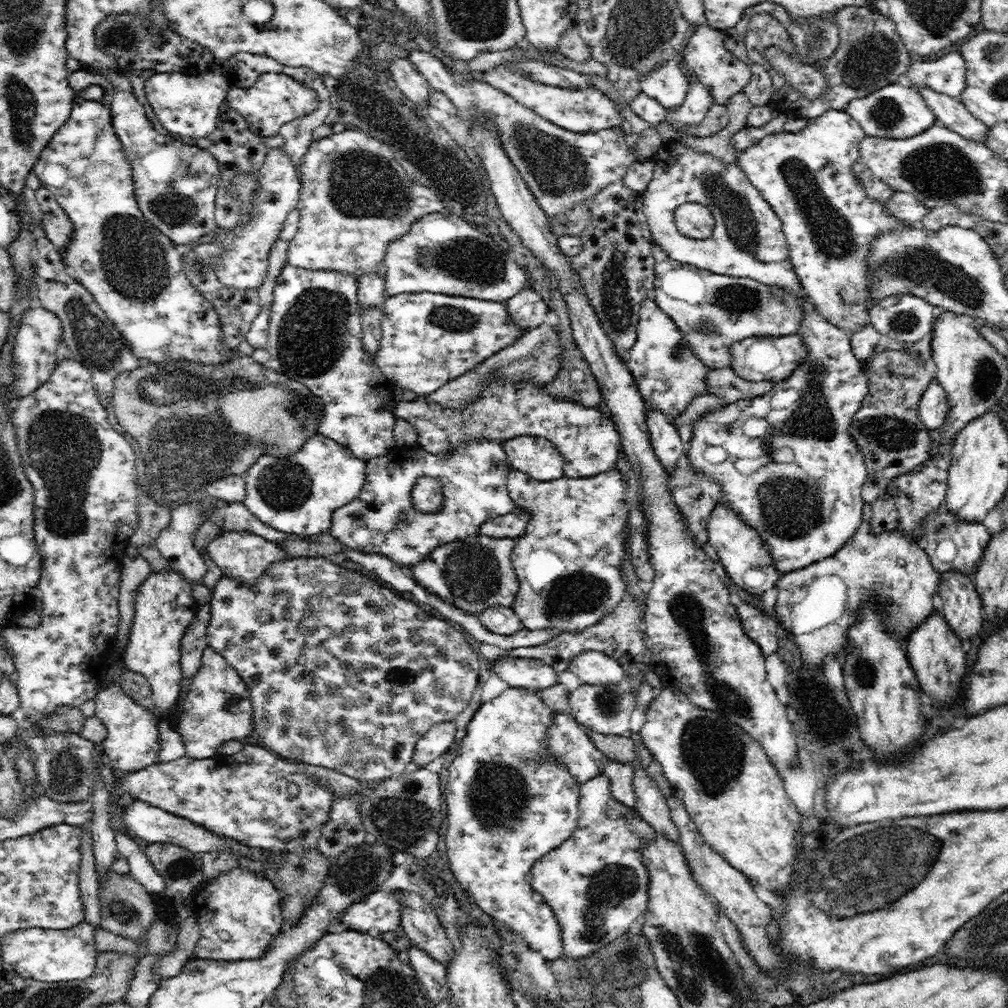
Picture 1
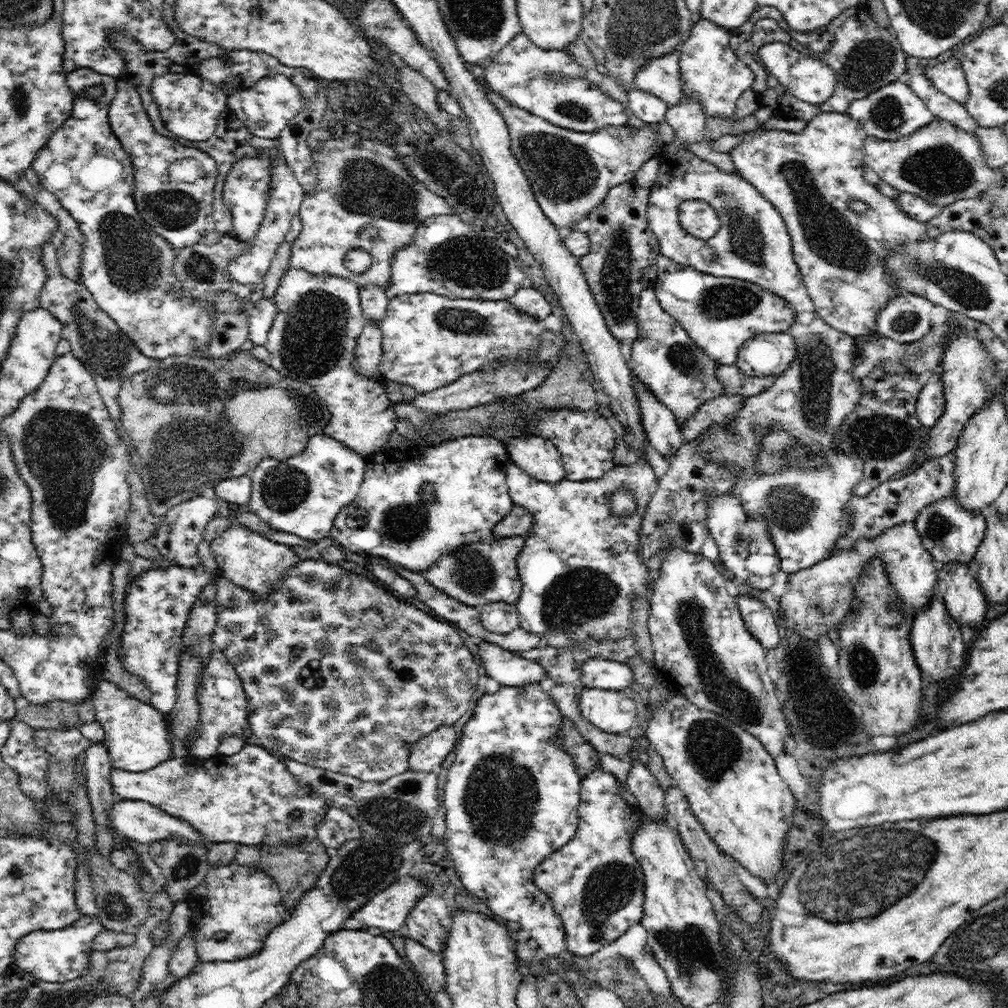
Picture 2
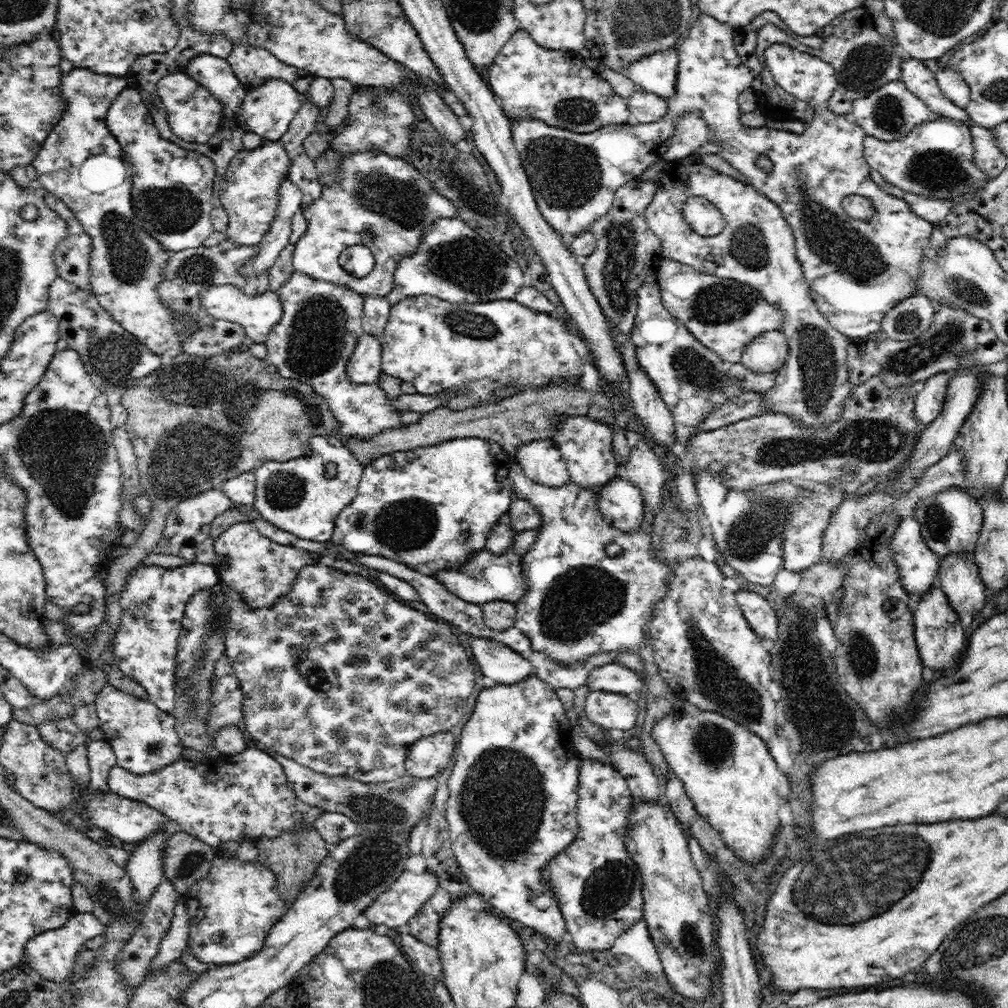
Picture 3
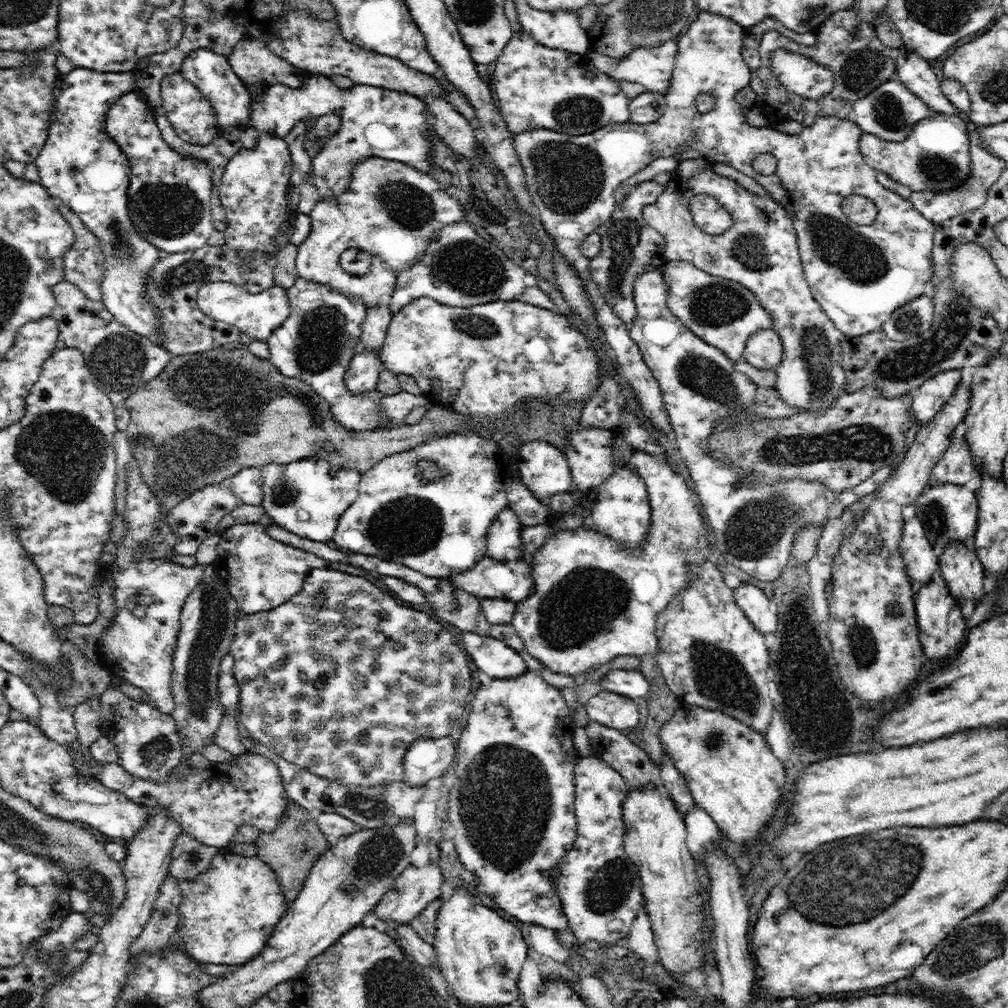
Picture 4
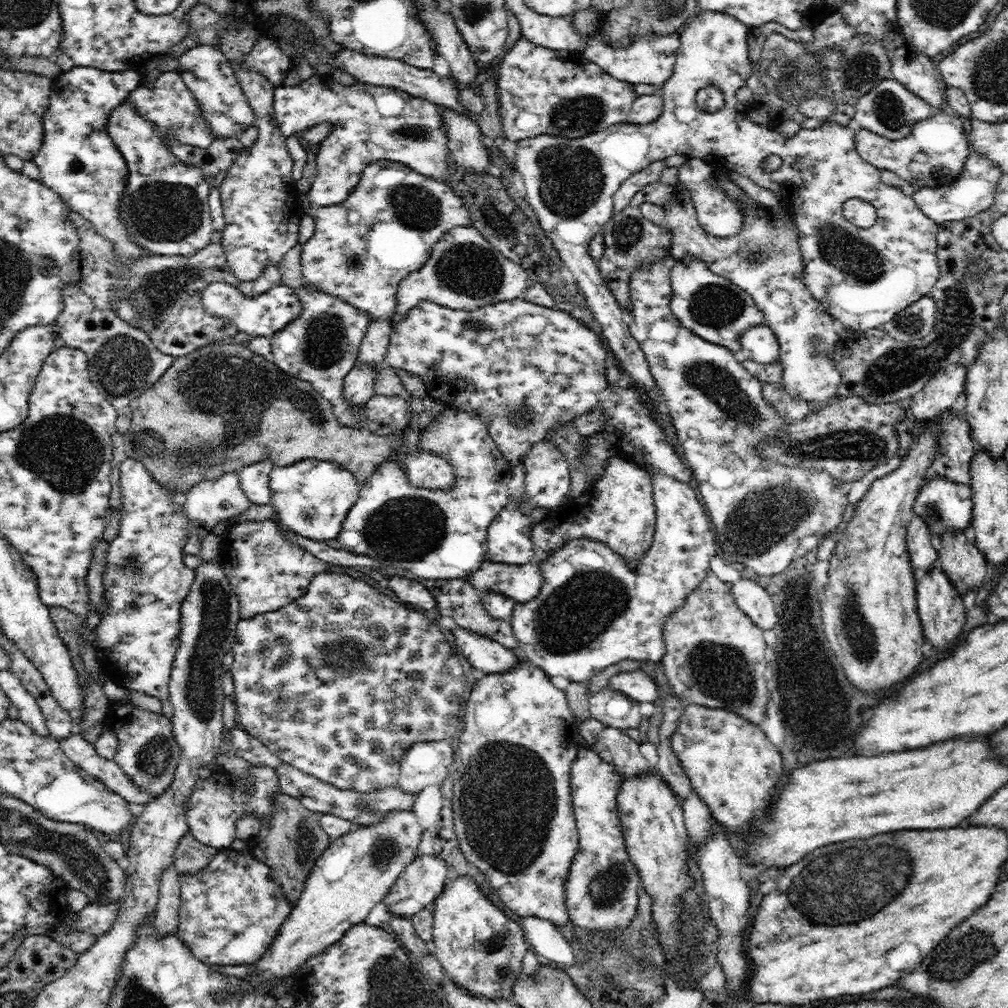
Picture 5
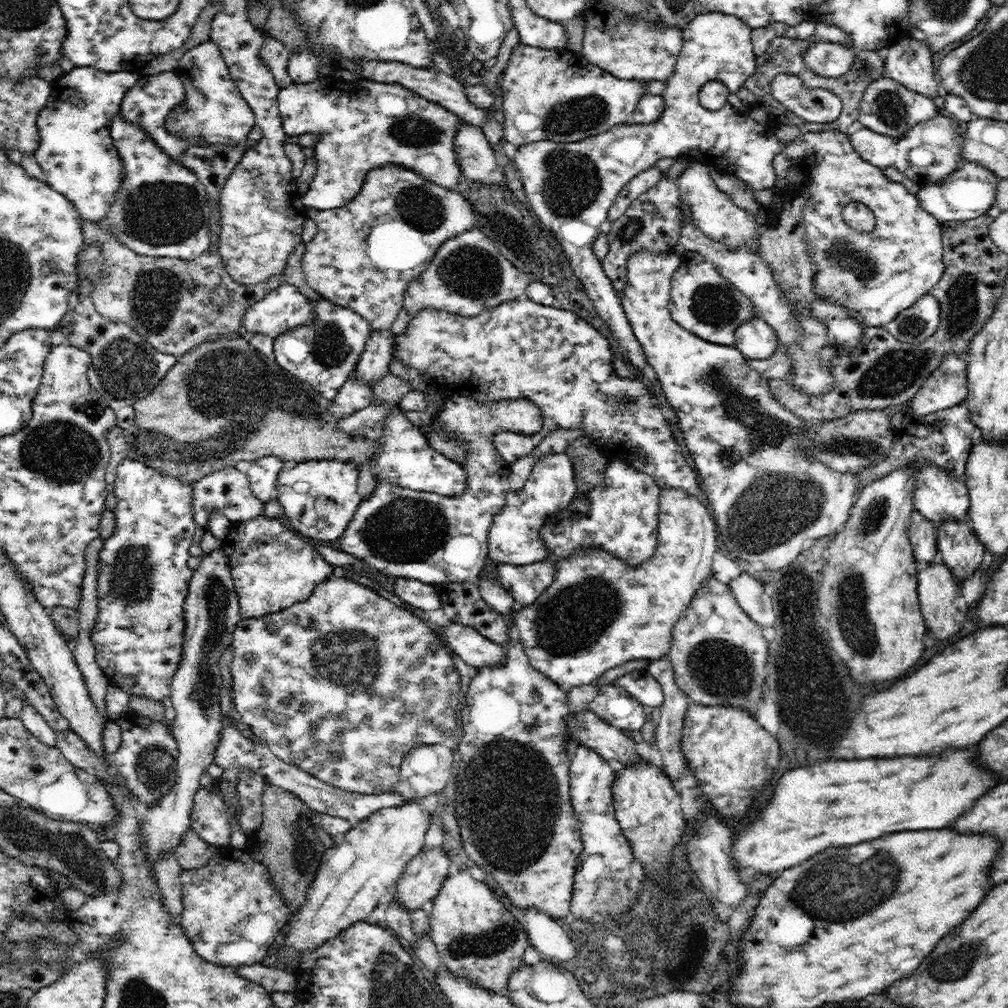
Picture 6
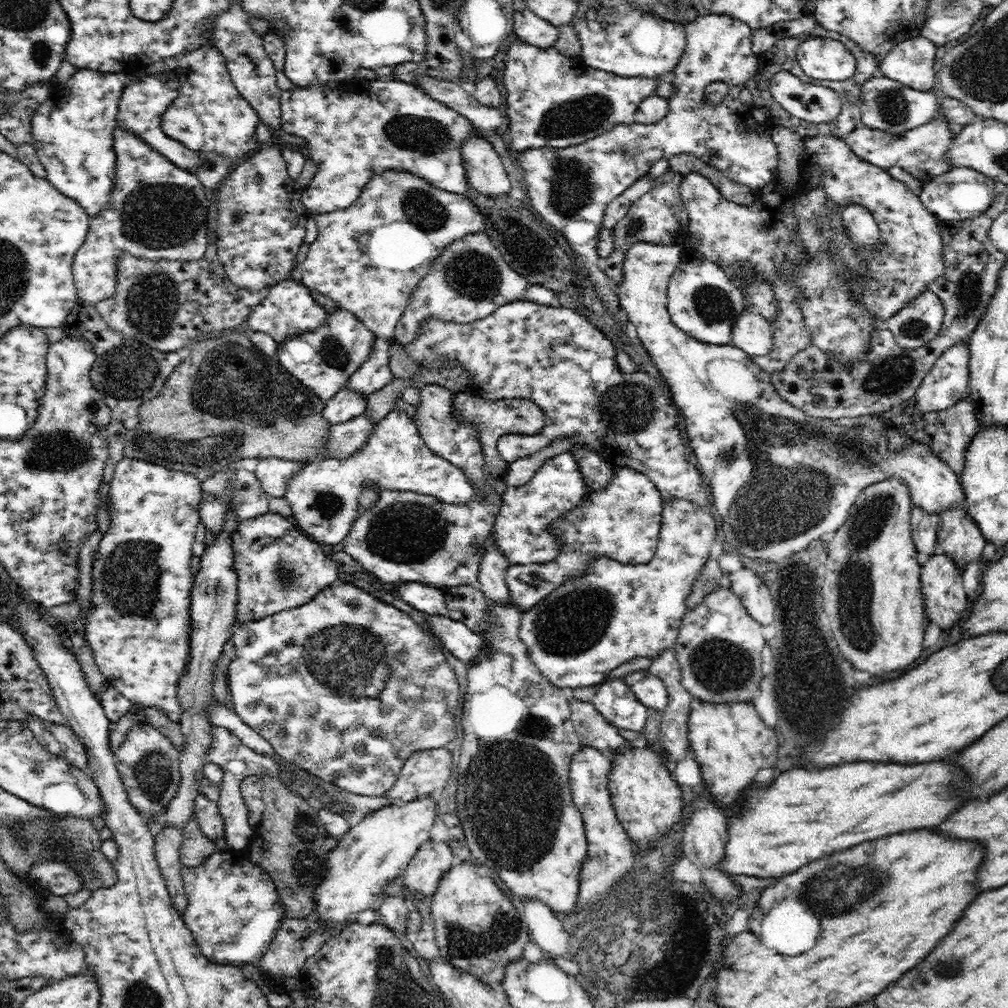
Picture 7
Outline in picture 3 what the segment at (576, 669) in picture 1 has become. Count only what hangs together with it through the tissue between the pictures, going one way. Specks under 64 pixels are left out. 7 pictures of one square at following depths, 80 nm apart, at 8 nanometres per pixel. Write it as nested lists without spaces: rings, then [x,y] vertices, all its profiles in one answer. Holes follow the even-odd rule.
[[[618,663],[594,666],[588,675],[586,685],[591,691],[606,691],[622,694],[646,691],[640,676],[631,669]]]

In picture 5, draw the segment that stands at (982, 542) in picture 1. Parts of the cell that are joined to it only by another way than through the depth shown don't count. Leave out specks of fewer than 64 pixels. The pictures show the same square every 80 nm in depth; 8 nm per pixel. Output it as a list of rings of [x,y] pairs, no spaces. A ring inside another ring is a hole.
[[[932,471],[928,482],[916,497],[913,511],[928,525],[931,538],[938,541],[938,538],[942,538],[945,532],[971,529],[973,504],[973,492],[970,484],[952,482]]]

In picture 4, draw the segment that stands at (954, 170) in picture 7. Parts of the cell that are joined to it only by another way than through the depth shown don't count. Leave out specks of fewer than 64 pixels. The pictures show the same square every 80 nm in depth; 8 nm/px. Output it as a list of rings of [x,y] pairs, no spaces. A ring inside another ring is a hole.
[[[975,124],[969,127],[969,139],[971,171],[967,179],[963,182],[963,186],[960,185],[957,189],[951,191],[935,193],[934,191],[923,190],[920,192],[913,192],[909,196],[910,202],[914,205],[914,208],[918,209],[918,212],[922,213],[922,215],[935,224],[940,224],[944,220],[954,218],[954,216],[964,214],[964,212],[978,210],[978,208],[986,202],[988,188],[1000,178],[1002,171],[1007,167],[1007,164],[1003,162],[1001,158],[996,158],[987,148],[984,148],[984,143],[980,138],[980,131]]]

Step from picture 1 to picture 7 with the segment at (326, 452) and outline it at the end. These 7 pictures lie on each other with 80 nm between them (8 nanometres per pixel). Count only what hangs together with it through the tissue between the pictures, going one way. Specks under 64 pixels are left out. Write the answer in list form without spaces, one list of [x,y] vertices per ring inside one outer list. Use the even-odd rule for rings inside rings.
[[[395,408],[374,427],[365,446],[348,458],[320,458],[308,462],[286,486],[284,497],[292,507],[292,519],[304,534],[328,549],[342,546],[346,534],[359,516],[359,496],[364,486],[413,491],[420,496],[434,496],[441,502],[466,504],[474,496],[474,487],[465,472],[449,460],[432,452],[406,412]]]

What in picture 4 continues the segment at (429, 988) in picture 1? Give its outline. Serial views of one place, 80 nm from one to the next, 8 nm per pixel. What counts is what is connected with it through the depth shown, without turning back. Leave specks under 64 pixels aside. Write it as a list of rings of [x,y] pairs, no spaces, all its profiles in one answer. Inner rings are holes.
[[[396,924],[396,929],[399,936],[398,943],[408,958],[412,958],[422,966],[436,965],[438,967],[435,948],[418,936],[410,924]]]

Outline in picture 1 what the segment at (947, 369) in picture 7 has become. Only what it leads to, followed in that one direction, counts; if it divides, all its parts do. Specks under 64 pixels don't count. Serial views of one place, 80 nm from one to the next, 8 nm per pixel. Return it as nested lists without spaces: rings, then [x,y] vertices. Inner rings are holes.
[[[934,377],[923,395],[917,410],[919,417],[926,428],[936,430],[944,424],[950,408],[944,387]]]

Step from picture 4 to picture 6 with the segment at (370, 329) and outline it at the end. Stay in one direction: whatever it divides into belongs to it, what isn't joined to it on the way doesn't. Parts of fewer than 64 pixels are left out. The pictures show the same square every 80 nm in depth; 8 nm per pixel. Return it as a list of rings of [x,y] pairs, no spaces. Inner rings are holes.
[[[391,330],[373,331],[352,375],[368,386],[380,382],[389,372],[394,344],[395,335]]]

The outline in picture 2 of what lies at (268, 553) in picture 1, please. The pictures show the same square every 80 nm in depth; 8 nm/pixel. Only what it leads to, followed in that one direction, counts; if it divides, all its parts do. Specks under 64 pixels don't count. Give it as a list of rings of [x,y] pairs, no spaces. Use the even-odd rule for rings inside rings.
[[[232,524],[221,532],[218,538],[211,542],[210,549],[216,559],[220,575],[231,580],[236,586],[255,592],[259,598],[266,598],[272,590],[276,590],[288,574],[288,570],[301,561],[292,547],[268,540],[240,524]]]

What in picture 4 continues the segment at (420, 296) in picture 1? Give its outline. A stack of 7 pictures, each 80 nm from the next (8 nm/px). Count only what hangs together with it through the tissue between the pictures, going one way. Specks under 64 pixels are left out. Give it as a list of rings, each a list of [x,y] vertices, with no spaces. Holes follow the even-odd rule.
[[[422,297],[414,300],[408,307],[394,312],[390,323],[385,344],[382,345],[378,353],[381,358],[382,368],[386,368],[394,374],[406,374],[414,377],[416,385],[420,387],[422,394],[427,396],[430,402],[458,414],[469,414],[474,418],[485,420],[489,426],[494,426],[496,422],[500,424],[504,414],[512,412],[517,407],[520,409],[521,405],[524,407],[527,401],[536,401],[538,399],[542,403],[564,403],[564,405],[582,401],[585,404],[592,398],[592,394],[598,390],[602,379],[602,368],[598,358],[600,352],[595,342],[592,342],[582,332],[579,332],[566,315],[559,312],[554,313],[551,310],[536,307],[532,304],[526,304],[518,299],[500,300],[487,304],[478,304],[474,307],[450,307],[446,304],[440,304],[434,299]]]

